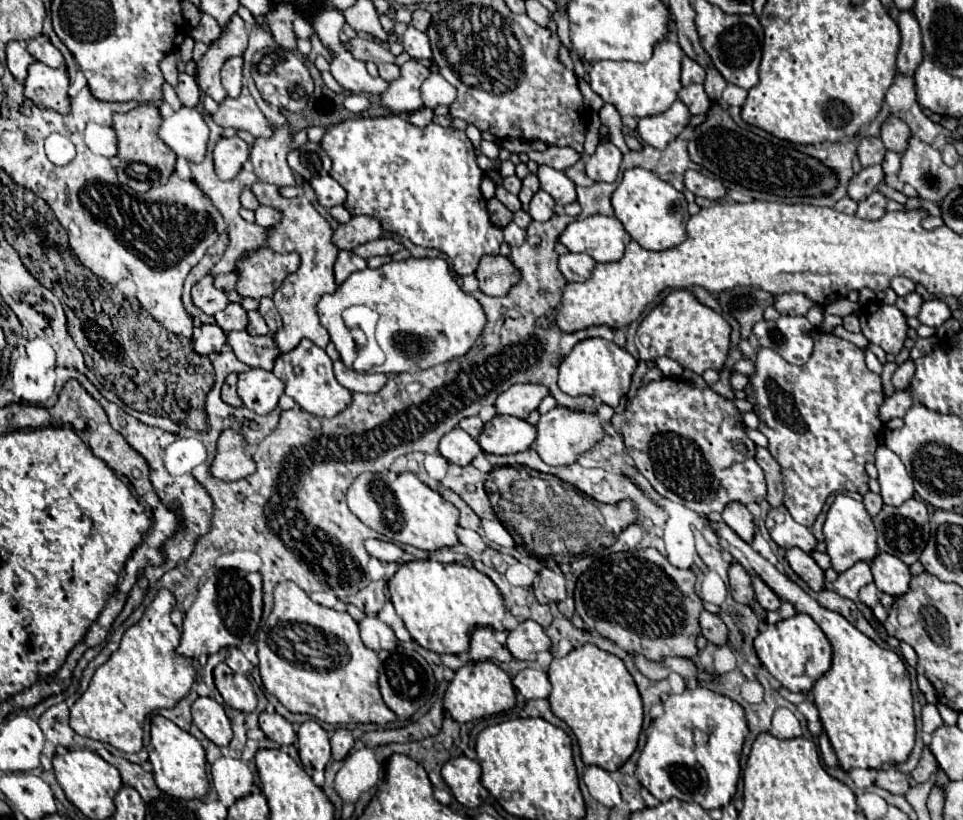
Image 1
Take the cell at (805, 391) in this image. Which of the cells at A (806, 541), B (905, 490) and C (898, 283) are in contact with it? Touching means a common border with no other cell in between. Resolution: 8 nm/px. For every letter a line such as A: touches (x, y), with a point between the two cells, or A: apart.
A: touches (794, 518)
B: touches (875, 453)
C: apart

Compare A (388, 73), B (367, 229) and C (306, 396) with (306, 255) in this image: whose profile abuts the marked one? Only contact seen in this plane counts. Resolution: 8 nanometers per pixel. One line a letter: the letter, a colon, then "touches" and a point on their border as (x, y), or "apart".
A: apart
B: touches (333, 240)
C: touches (299, 343)

